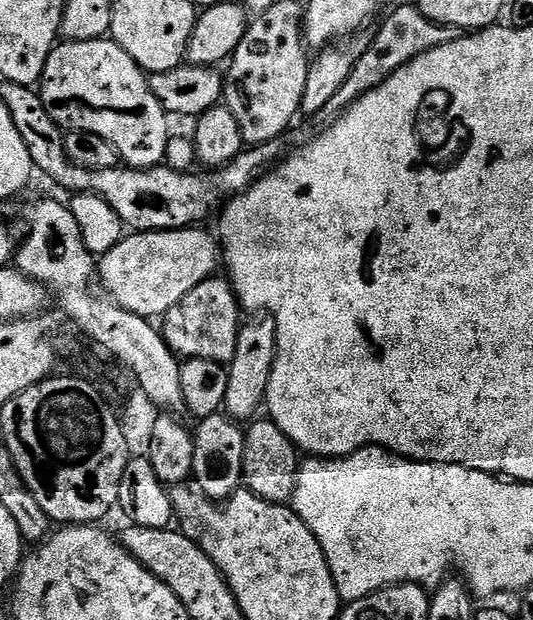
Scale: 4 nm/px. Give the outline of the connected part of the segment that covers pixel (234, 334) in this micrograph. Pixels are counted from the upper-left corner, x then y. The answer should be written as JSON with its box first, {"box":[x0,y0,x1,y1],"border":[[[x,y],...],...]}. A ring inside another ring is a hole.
{"box":[160,277,240,365],"border":[[[211,277],[196,285],[192,293],[185,295],[180,302],[172,305],[160,323],[162,336],[175,355],[183,360],[203,359],[229,365],[236,353],[240,322],[240,304],[234,296],[234,288],[225,278]]]}

